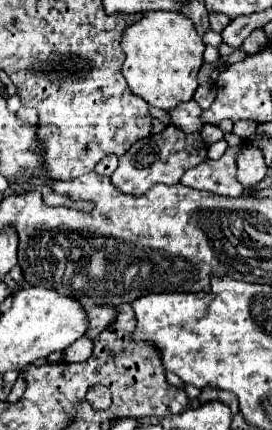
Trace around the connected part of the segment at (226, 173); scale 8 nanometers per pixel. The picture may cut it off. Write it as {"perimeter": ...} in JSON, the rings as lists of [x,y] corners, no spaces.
{"perimeter":[[[241,147],[227,149],[225,155],[217,161],[203,161],[203,165],[197,165],[195,169],[187,169],[187,173],[181,177],[181,183],[191,189],[199,191],[211,191],[215,195],[225,195],[225,197],[241,197],[243,195],[243,185],[235,181],[235,159],[239,155]]]}

